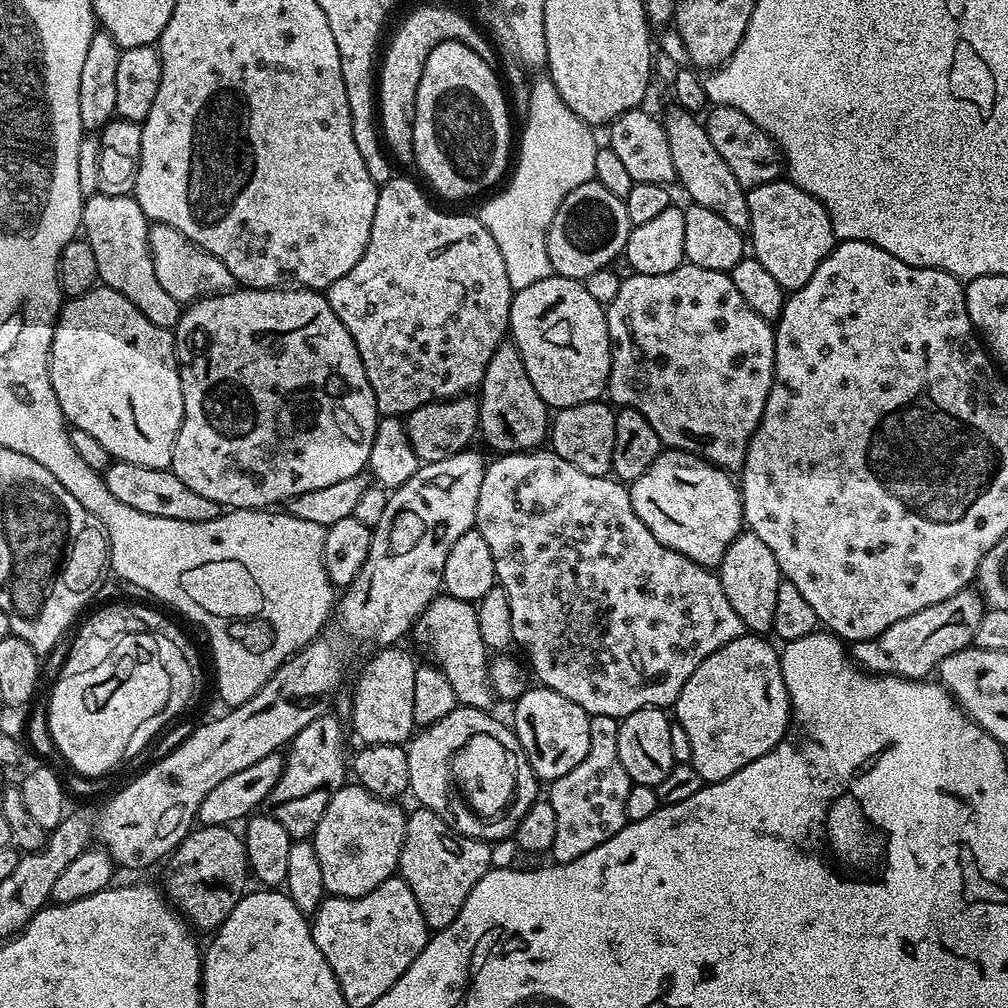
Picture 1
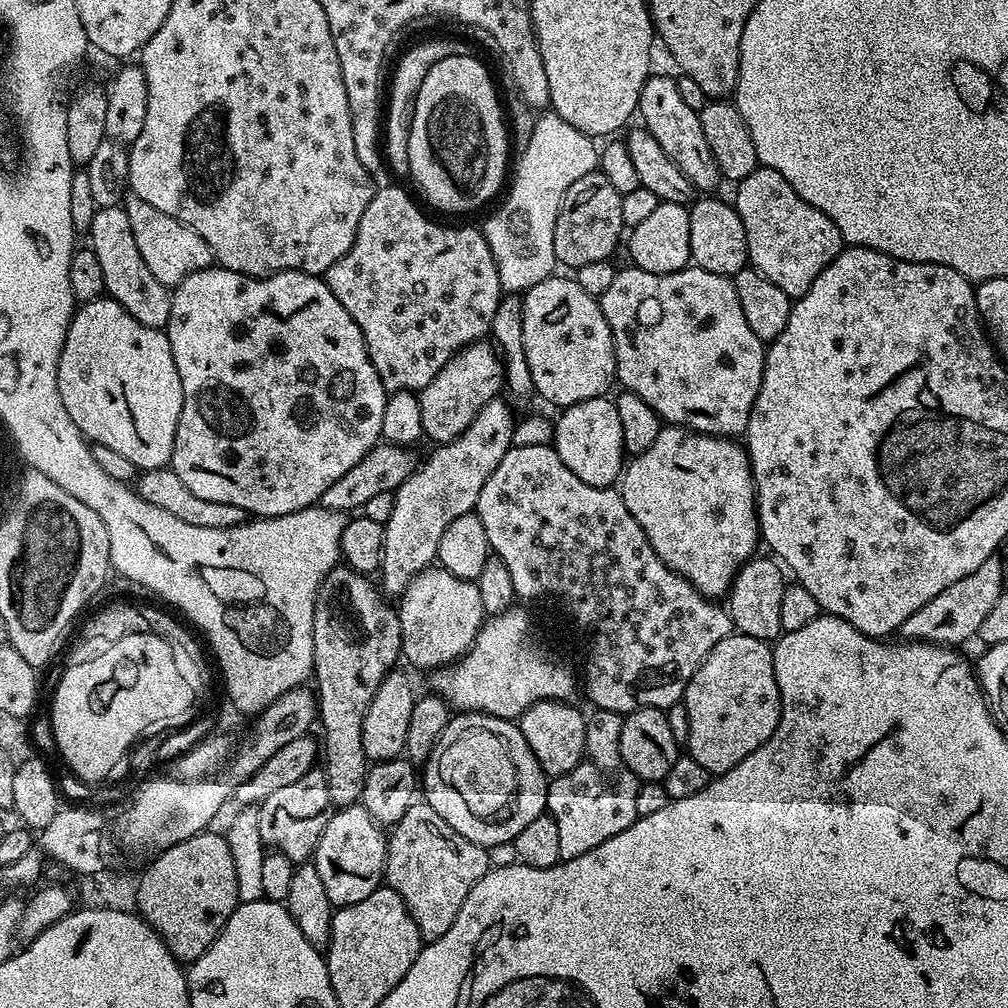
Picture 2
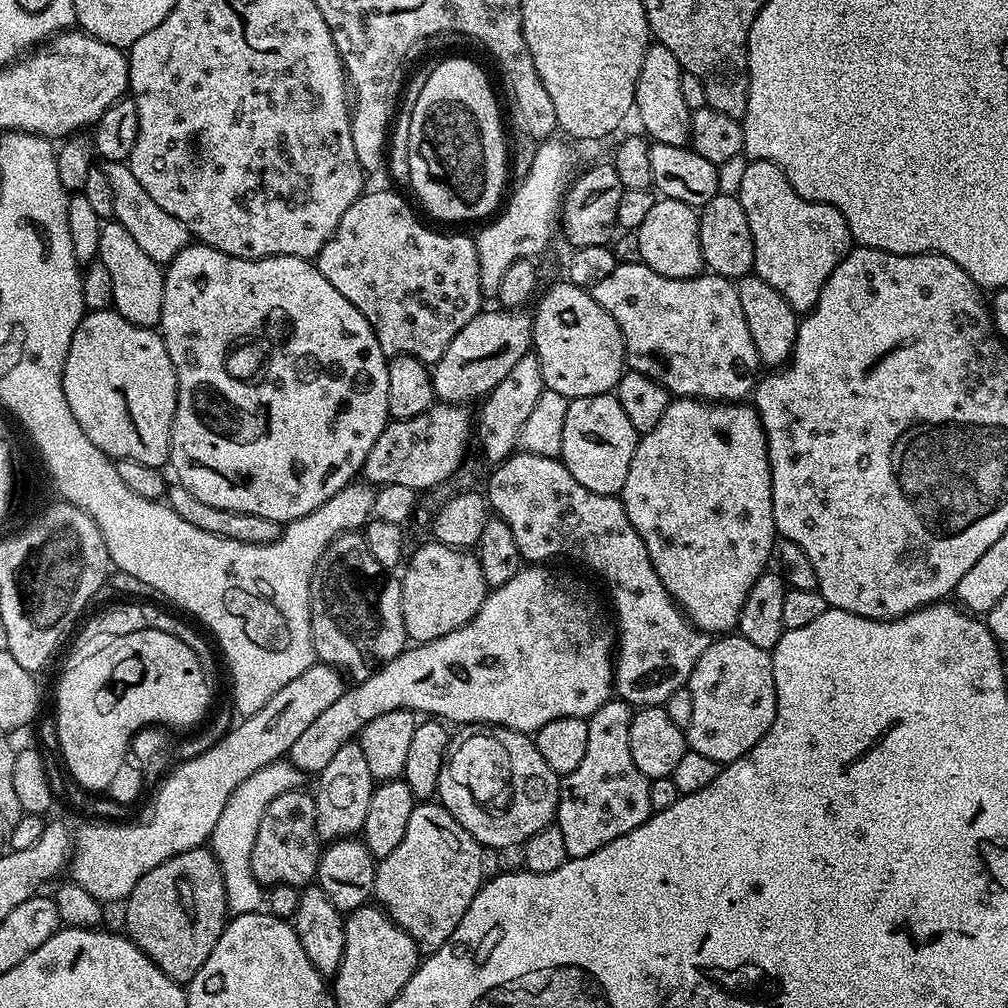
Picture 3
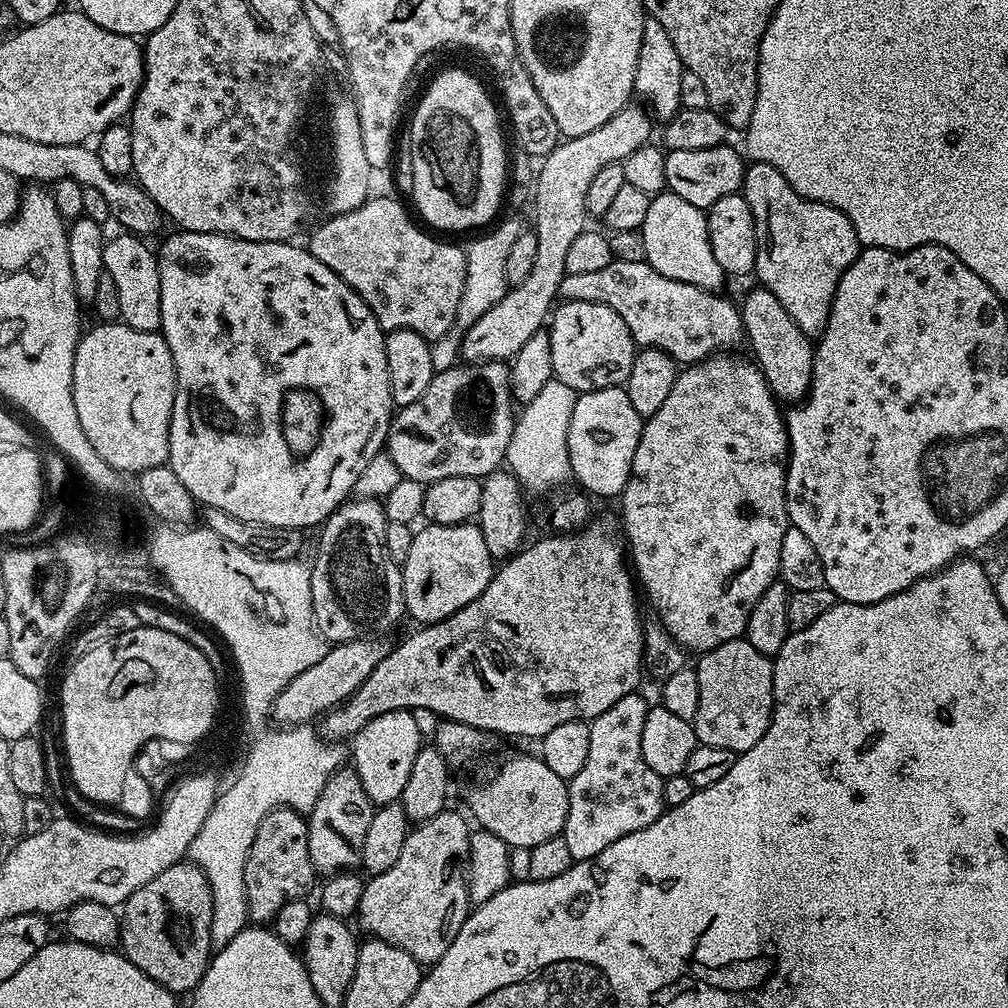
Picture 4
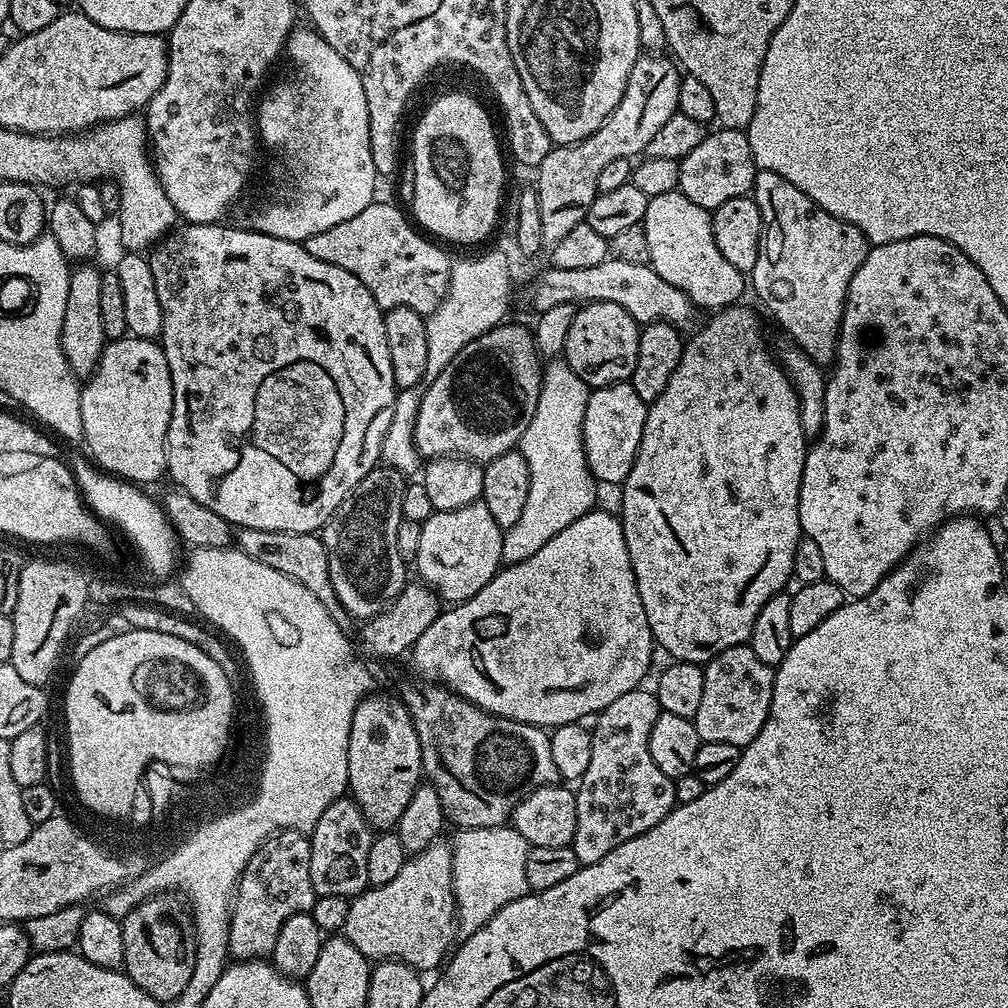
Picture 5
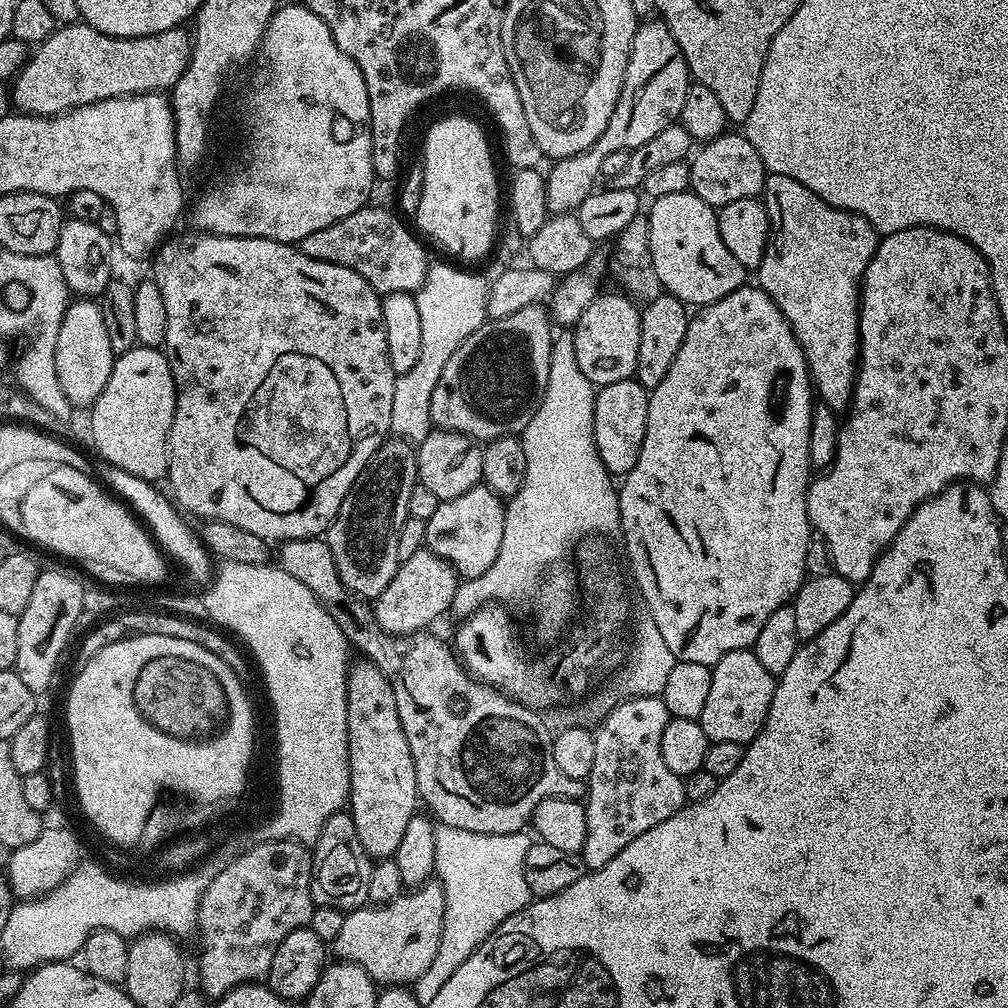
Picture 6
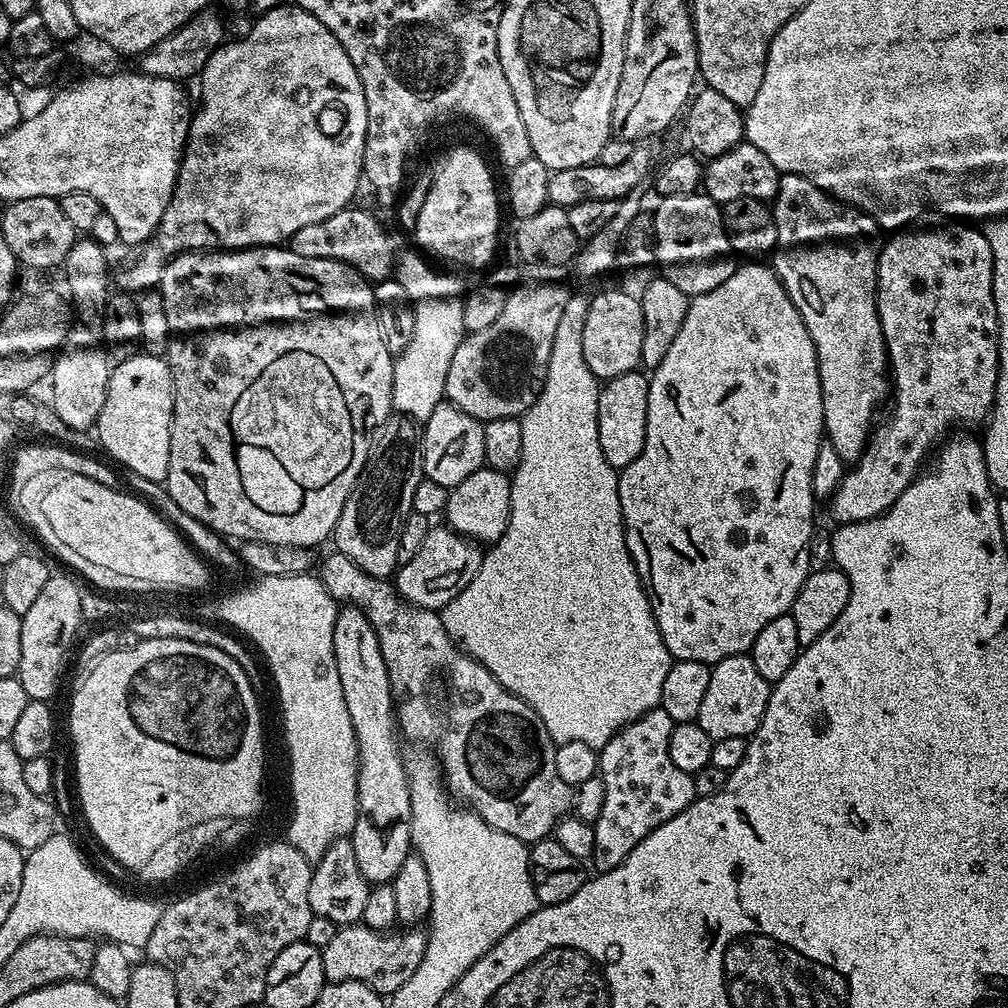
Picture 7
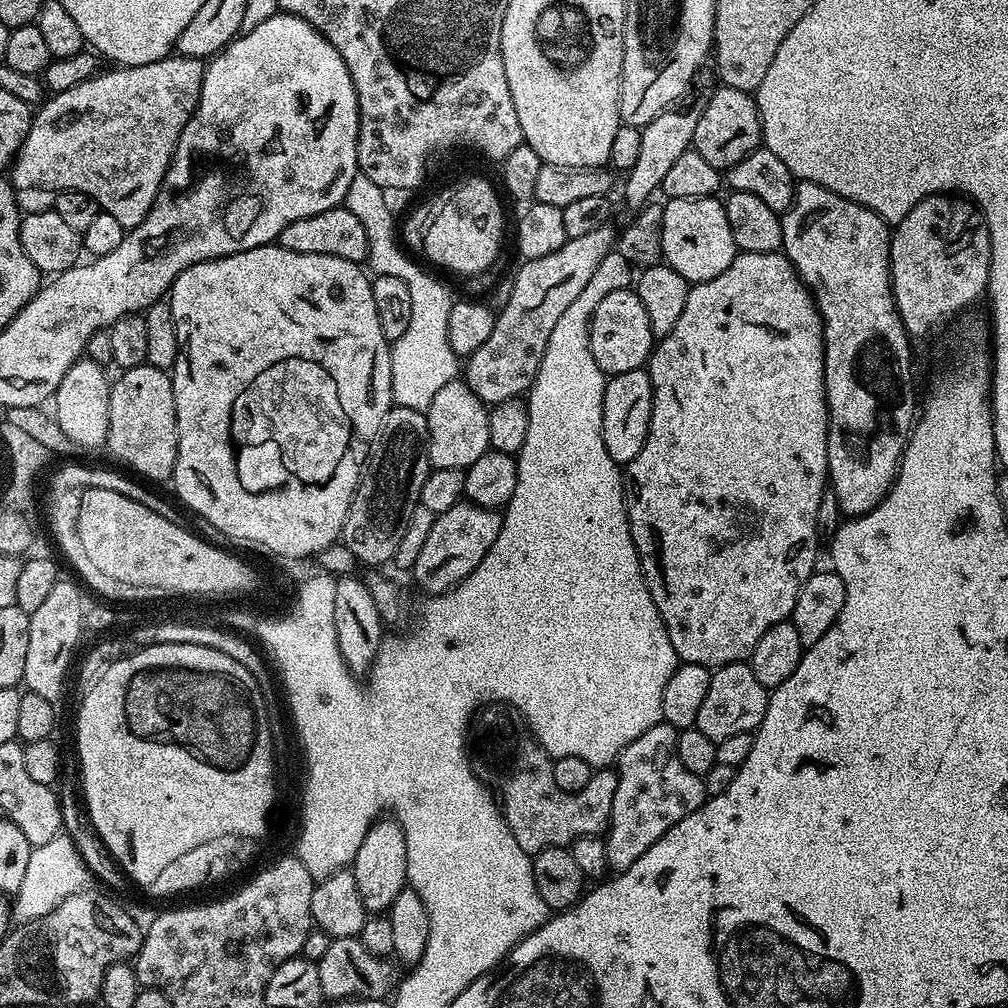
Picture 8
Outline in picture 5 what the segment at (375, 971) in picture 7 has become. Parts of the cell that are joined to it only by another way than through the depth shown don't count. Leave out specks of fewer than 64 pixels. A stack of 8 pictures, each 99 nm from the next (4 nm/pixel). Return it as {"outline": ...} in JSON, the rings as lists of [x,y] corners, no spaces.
{"outline":[[[437,838],[433,844],[426,846],[426,850],[409,855],[404,861],[402,870],[398,870],[398,874],[391,882],[386,882],[377,888],[369,886],[363,892],[351,897],[348,900],[342,934],[352,943],[354,950],[362,950],[362,954],[369,962],[397,960],[409,964],[411,968],[424,974],[431,968],[439,969],[453,947],[452,939],[457,939],[458,936],[456,895],[452,885],[451,843],[443,844],[443,839]]]}

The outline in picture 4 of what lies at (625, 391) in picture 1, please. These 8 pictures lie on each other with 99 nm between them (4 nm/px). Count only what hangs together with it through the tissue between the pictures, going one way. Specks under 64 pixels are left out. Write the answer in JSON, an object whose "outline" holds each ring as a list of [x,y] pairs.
{"outline":[[[613,259],[610,266],[603,270],[589,270],[587,274],[566,274],[560,283],[560,296],[564,300],[585,300],[610,306],[622,322],[630,330],[634,342],[640,348],[660,348],[670,354],[677,365],[687,366],[715,356],[725,350],[732,350],[736,343],[741,343],[744,336],[744,324],[740,320],[739,307],[731,304],[719,291],[705,290],[698,286],[690,286],[686,282],[674,282],[674,278],[666,278],[658,274],[647,260],[640,262],[624,262]]]}

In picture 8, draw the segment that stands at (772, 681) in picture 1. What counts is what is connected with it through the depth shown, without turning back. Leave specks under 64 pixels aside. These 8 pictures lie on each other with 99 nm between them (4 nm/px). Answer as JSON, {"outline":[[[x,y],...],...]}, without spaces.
{"outline":[[[751,663],[722,664],[712,672],[710,690],[706,690],[706,699],[698,709],[694,727],[702,730],[706,738],[717,742],[722,738],[730,738],[733,734],[755,733],[766,714],[769,695],[769,689],[764,688],[758,678],[754,678]]]}

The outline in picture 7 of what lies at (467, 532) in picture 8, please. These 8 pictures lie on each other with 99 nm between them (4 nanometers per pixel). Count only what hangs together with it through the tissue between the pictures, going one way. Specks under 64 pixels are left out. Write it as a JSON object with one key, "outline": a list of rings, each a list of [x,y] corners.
{"outline":[[[432,526],[429,527],[418,554],[414,554],[410,562],[399,565],[394,583],[407,603],[416,604],[419,608],[443,610],[452,599],[462,594],[462,590],[466,590],[466,586],[470,586],[483,561],[484,552],[477,541],[459,536],[447,526]]]}

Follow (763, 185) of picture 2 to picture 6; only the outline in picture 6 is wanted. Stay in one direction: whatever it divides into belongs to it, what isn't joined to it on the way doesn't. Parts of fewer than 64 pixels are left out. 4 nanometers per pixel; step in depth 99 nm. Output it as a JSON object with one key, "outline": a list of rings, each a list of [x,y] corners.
{"outline":[[[786,174],[765,175],[762,199],[772,230],[768,234],[766,254],[758,269],[759,287],[788,319],[804,351],[819,403],[830,406],[837,414],[843,413],[852,403],[856,369],[860,363],[860,284],[864,280],[866,266],[876,252],[878,233],[866,218],[830,206],[818,198],[814,190],[802,186],[802,182],[794,178],[786,178]]]}

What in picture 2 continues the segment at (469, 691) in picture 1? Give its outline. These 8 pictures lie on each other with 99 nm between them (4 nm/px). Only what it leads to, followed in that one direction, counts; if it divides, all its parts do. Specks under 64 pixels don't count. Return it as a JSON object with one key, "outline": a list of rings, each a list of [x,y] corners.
{"outline":[[[433,566],[430,568],[425,568],[424,571],[419,572],[415,578],[410,582],[410,586],[404,591],[404,595],[399,597],[398,600],[398,615],[400,617],[400,650],[403,659],[409,660],[416,668],[428,668],[427,670],[439,670],[457,660],[472,647],[473,642],[476,640],[477,634],[480,632],[480,628],[484,625],[486,619],[486,613],[484,607],[482,606],[482,598],[478,595],[478,586],[475,582],[470,580],[463,580],[458,578],[454,574],[450,574],[442,567]]]}

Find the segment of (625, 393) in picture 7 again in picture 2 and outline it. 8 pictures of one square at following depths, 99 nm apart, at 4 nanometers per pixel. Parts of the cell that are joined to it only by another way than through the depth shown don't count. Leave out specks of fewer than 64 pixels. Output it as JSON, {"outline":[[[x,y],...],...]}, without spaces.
{"outline":[[[607,395],[590,398],[586,402],[571,404],[559,415],[554,420],[554,447],[558,458],[562,458],[582,482],[599,488],[613,487],[626,467],[622,422],[618,419],[615,399]]]}

